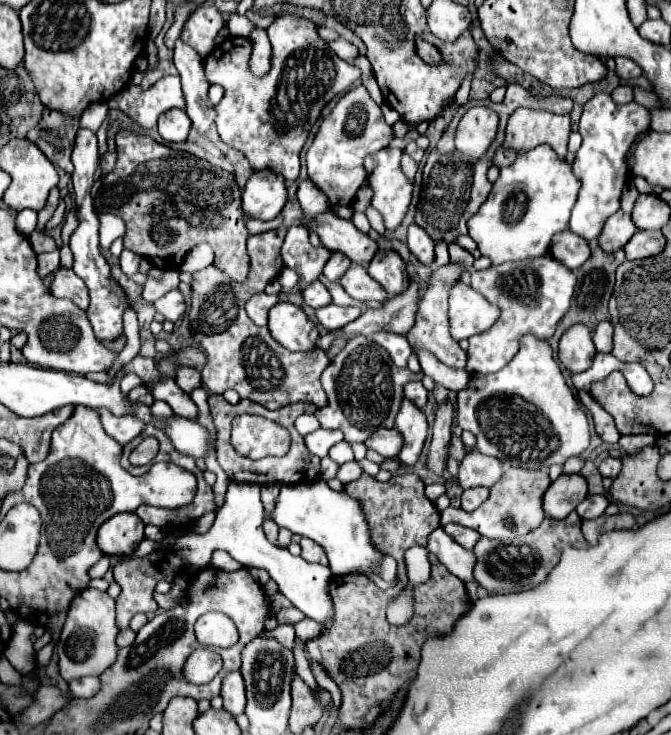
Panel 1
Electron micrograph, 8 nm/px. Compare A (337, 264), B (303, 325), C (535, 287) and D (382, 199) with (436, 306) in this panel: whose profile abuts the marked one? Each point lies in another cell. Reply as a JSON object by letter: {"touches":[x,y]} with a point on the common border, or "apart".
{"A":"apart","B":"apart","C":{"touches":[467,359]},"D":"apart"}

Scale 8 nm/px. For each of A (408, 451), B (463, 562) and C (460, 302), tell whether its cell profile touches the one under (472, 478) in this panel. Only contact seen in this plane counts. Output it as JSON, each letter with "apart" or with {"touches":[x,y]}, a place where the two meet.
{"A":"apart","B":"apart","C":"apart"}

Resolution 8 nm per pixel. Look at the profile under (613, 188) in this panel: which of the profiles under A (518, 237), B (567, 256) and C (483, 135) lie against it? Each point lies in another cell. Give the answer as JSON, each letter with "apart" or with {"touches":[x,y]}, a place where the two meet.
{"A":{"touches":[577,194]},"B":{"touches":[579,235]},"C":"apart"}

